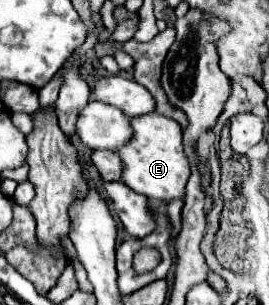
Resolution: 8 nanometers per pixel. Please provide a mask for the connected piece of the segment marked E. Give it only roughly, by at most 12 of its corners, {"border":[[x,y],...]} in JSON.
{"border":[[131,118],[121,182],[149,200],[183,198],[191,168],[179,122]]}

